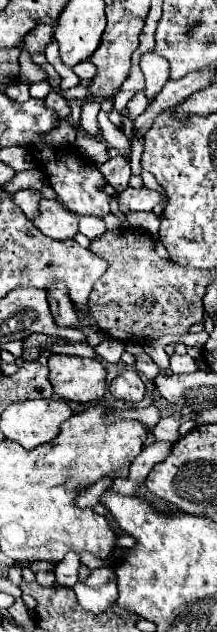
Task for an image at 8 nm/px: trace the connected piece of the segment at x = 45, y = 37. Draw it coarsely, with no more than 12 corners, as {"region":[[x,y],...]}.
{"region":[[38,22],[24,44],[30,54],[44,52],[52,24]]}

